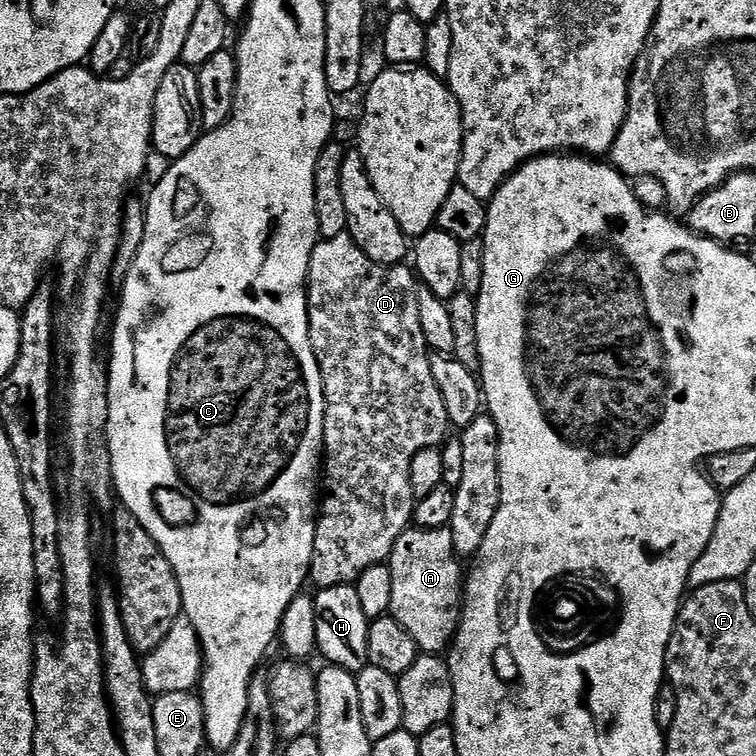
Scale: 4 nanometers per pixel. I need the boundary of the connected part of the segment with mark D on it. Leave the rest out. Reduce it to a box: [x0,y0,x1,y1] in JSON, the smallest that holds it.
[308,234,450,589]

